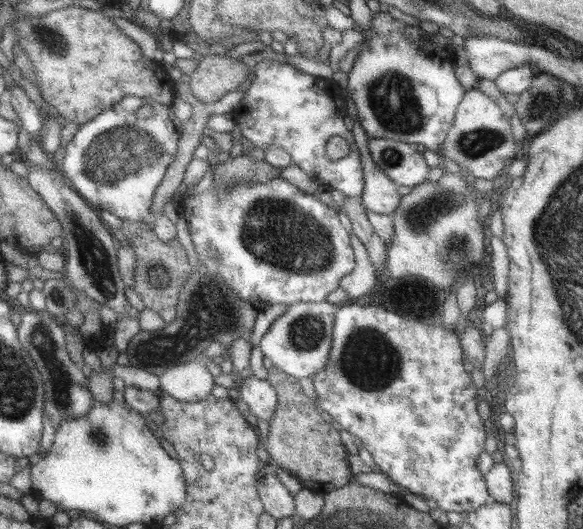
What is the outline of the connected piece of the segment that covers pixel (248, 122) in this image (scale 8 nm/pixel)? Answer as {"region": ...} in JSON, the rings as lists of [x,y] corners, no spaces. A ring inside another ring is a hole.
{"region":[[[261,61],[251,71],[251,79],[243,86],[246,89],[243,99],[238,103],[231,114],[238,124],[240,133],[250,141],[255,149],[266,151],[271,145],[281,147],[292,160],[292,164],[303,170],[309,178],[319,183],[321,189],[341,191],[347,197],[359,198],[363,189],[363,172],[361,168],[360,153],[356,147],[352,132],[345,128],[343,122],[345,92],[336,86],[333,80],[311,77],[296,67],[273,61]],[[339,135],[346,140],[350,152],[346,157],[337,161],[329,161],[325,155],[325,144],[329,137]]]}

